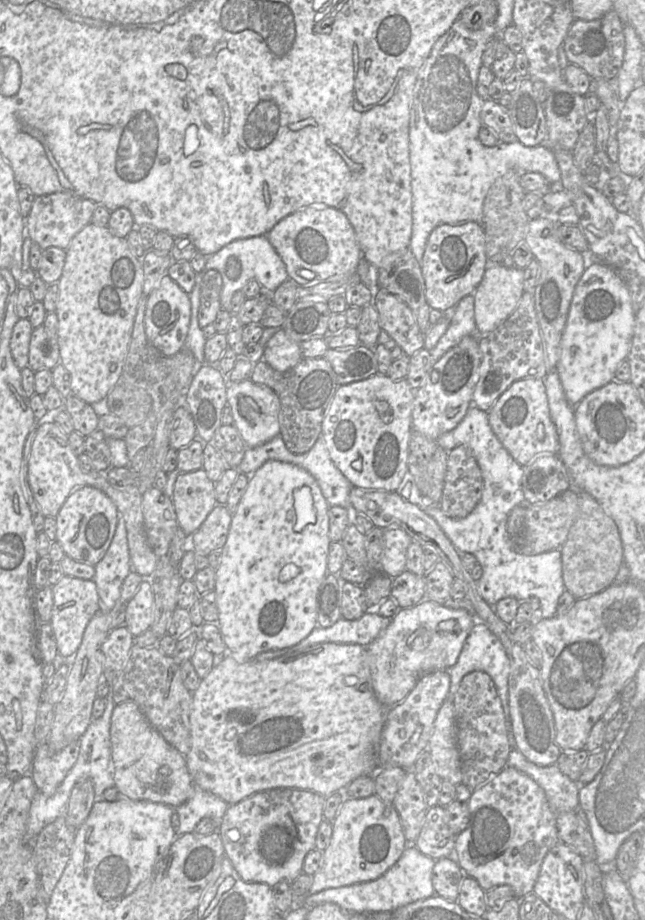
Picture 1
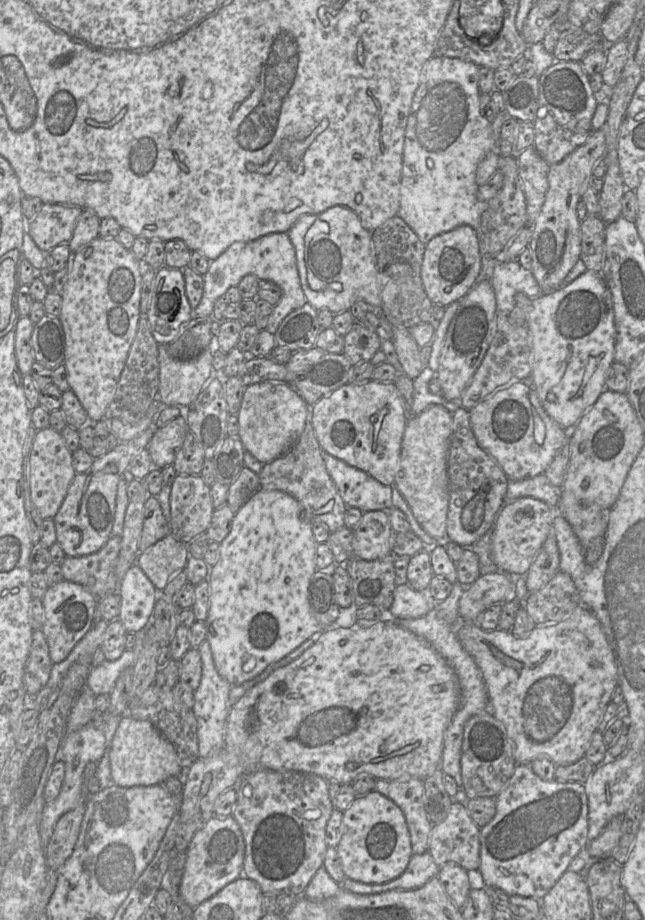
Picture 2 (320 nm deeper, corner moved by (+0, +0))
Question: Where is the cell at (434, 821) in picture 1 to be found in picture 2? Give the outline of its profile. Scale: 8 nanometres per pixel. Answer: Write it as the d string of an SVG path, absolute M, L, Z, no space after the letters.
M453 801L446 818L432 826L428 851L439 867L446 863L455 863L466 871L479 869L480 828L472 820L466 803Z

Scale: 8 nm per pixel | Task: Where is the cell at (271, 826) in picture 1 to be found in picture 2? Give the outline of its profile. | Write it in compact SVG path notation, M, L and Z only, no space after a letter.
M260 769L243 774L237 782L236 791L237 800L231 815L238 823L245 842L243 875L256 881L264 894L304 897L307 885L324 863L328 848L326 826L334 809L328 781L309 773Z

